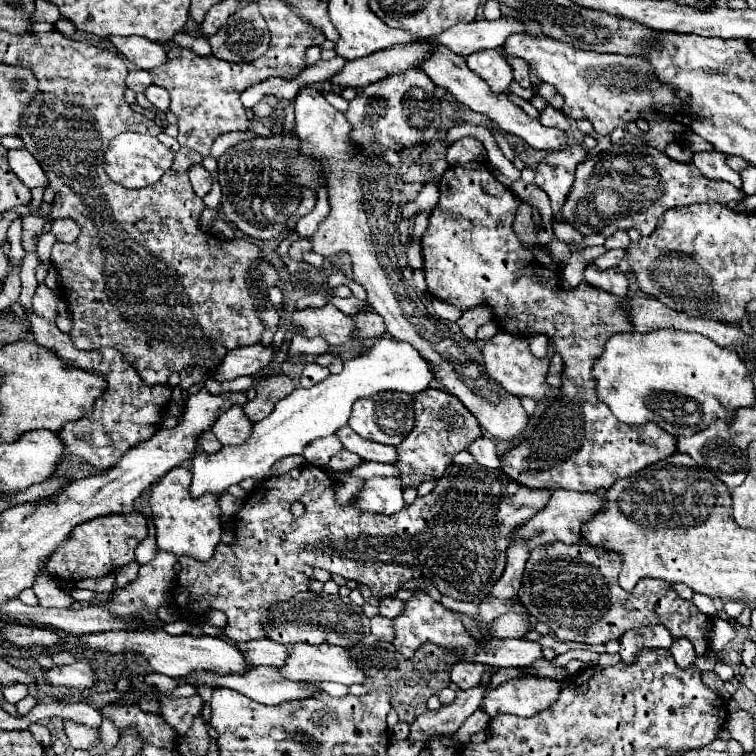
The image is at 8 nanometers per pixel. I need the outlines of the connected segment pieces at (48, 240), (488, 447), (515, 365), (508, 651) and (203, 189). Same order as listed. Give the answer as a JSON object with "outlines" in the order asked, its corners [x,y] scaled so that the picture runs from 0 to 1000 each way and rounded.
{"outlines":[[[[61,307],[61,310],[58,310],[53,317],[50,317],[48,336],[50,336],[50,344],[53,344],[53,349],[66,344],[66,328],[69,328],[69,323],[71,323],[71,320],[74,320],[74,315],[71,315],[66,307]]],[[[632,579],[624,590],[619,590],[619,598],[627,601],[630,611],[640,619],[661,619],[661,603],[656,598],[656,587],[651,579]]],[[[659,437],[659,442],[648,450],[643,450],[640,460],[638,460],[638,468],[640,468],[640,481],[643,481],[643,492],[656,500],[661,505],[661,511],[690,526],[690,524],[698,524],[704,529],[717,529],[725,524],[728,519],[728,511],[722,508],[722,495],[725,495],[725,481],[728,481],[728,474],[709,474],[704,466],[701,466],[701,458],[696,452],[696,447],[680,447],[675,439],[667,439],[667,437]]],[[[667,844],[667,847],[640,849],[632,857],[627,876],[648,878],[653,884],[667,884],[667,881],[698,884],[712,870],[720,870],[712,849],[701,849],[696,844]]],[[[267,217],[251,220],[249,233],[251,233],[251,241],[254,241],[257,254],[259,254],[265,262],[272,259],[275,251],[278,251],[278,230],[275,230],[275,225],[272,225]]]]}

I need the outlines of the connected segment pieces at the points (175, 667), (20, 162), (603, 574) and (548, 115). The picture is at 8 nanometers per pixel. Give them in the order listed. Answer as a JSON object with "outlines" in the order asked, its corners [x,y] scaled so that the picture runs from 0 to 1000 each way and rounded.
{"outlines":[[[[214,831],[214,833],[146,833],[140,839],[108,839],[101,844],[106,852],[127,862],[185,865],[198,876],[198,884],[204,889],[212,889],[228,897],[246,894],[254,886],[280,886],[288,892],[307,892],[307,889],[323,889],[328,884],[328,876],[320,870],[315,857],[296,849],[294,844],[280,844],[280,841],[257,844],[253,839],[225,840]]],[[[13,198],[11,201],[11,217],[19,225],[19,230],[37,246],[37,249],[61,249],[63,235],[48,209],[37,198]]],[[[743,717],[717,720],[709,722],[696,741],[685,794],[701,807],[706,820],[725,825],[746,849],[799,852],[804,847],[820,847],[833,831],[878,825],[892,844],[910,844],[918,852],[921,865],[931,865],[942,836],[939,817],[913,794],[899,791],[889,775],[876,767],[849,765],[836,783],[825,783],[817,772],[820,749],[820,733],[812,733],[812,728],[802,730],[778,717],[754,722]]],[[[722,140],[722,143],[714,148],[714,161],[717,161],[720,167],[730,167],[730,169],[738,169],[738,172],[751,172],[751,169],[754,169],[749,153],[746,153],[741,146],[733,146],[730,140]]]]}

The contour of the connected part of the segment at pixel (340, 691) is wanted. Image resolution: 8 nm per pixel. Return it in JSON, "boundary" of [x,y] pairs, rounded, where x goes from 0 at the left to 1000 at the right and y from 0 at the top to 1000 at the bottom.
{"boundary":[[[398,901],[397,903],[402,906],[419,906],[423,907],[429,914],[434,915],[438,921],[442,922],[452,922],[458,921],[462,917],[462,910],[454,905],[443,903],[443,902],[406,902]]]}

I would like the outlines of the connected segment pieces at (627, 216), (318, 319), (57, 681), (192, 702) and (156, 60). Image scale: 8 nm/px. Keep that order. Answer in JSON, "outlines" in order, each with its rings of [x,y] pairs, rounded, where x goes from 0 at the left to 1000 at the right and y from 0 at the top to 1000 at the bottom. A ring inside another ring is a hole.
{"outlines":[[[[820,193],[820,198],[799,198],[788,206],[775,206],[762,222],[762,238],[743,272],[743,286],[767,310],[810,312],[815,304],[841,302],[849,312],[860,312],[870,288],[894,272],[923,267],[981,265],[984,257],[963,241],[939,241],[923,230],[918,217],[905,217],[884,209],[878,201],[854,193],[854,201],[841,193]]],[[[434,402],[426,407],[402,407],[386,415],[389,434],[402,434],[405,444],[426,444],[437,458],[455,458],[468,450],[471,426],[466,418],[458,418],[444,405]]],[[[101,873],[93,881],[71,881],[58,886],[58,899],[66,907],[87,910],[119,910],[124,905],[124,889],[114,873]]],[[[259,918],[254,923],[212,923],[212,947],[225,955],[238,971],[246,971],[257,947],[267,942],[267,923]]],[[[146,48],[143,50],[180,90],[201,93],[220,82],[220,63],[188,48]]]]}

